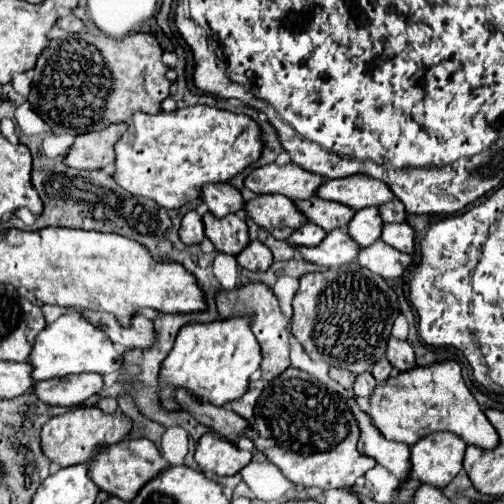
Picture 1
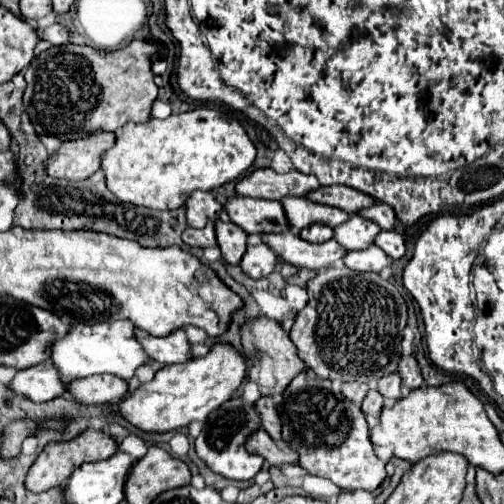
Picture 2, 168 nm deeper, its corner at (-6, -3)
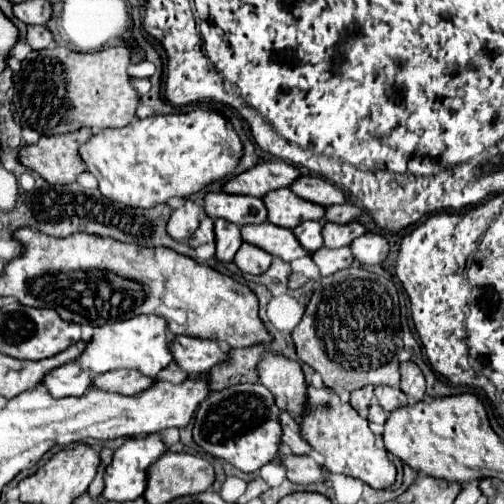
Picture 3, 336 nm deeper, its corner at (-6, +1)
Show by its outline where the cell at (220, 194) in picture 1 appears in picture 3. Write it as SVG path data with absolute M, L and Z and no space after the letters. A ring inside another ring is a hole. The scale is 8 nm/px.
M188 199L184 203L184 207L180 207L172 213L172 217L168 221L168 235L176 241L188 239L198 229L198 221L202 215L204 215L202 205Z

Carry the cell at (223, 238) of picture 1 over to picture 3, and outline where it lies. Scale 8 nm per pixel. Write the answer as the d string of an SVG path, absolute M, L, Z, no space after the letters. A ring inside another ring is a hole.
M216 219L214 233L216 233L216 257L220 261L232 261L236 255L236 249L240 249L242 245L240 227L230 221Z

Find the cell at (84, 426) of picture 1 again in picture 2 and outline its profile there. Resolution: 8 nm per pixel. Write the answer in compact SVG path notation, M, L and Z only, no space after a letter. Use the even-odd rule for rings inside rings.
M88 429L84 433L80 433L76 439L72 441L62 441L62 443L50 443L44 447L44 451L38 455L38 459L34 461L34 465L30 467L28 475L26 475L26 489L32 493L44 493L50 491L54 487L64 487L72 475L72 471L76 467L80 467L82 463L96 463L102 459L108 459L110 455L116 453L116 441L112 437L108 437L102 431L94 431Z

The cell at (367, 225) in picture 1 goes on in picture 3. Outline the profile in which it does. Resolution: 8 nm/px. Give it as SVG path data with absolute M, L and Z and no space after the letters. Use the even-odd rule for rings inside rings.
M354 221L354 223L348 223L348 225L338 225L338 223L324 223L324 229L322 229L322 237L324 237L324 247L328 249L340 249L340 247L346 247L350 245L356 237L364 235L368 229Z

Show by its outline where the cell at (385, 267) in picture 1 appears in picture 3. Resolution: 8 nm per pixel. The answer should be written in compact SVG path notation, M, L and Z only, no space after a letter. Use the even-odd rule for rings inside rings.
M320 247L314 255L312 255L314 263L320 267L320 273L322 275L332 275L348 265L354 263L354 255L350 253L348 247L342 247L342 249L326 249L326 247Z

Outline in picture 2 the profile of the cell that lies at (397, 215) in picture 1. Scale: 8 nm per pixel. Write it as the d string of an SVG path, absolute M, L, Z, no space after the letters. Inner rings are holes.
M374 203L372 207L358 211L358 215L368 219L368 221L374 221L382 229L392 229L396 225L396 217L394 217L392 209L388 205L382 205L382 203Z

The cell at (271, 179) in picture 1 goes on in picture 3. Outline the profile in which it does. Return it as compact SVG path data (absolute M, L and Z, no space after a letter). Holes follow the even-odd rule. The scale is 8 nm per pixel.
M260 161L252 169L236 175L224 185L226 193L264 197L270 191L290 187L300 177L300 169L284 161Z

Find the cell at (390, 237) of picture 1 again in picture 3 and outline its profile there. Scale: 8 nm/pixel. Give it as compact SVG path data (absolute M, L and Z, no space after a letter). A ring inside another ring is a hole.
M366 233L366 235L358 237L358 239L354 239L350 249L352 249L354 257L364 265L382 263L390 253L388 239L382 237L380 233Z

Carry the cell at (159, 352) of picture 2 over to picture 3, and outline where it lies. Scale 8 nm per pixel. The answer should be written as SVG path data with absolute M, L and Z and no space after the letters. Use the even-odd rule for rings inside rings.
M172 335L170 351L174 353L174 361L178 363L178 367L188 375L208 373L214 365L226 361L226 351L210 339Z

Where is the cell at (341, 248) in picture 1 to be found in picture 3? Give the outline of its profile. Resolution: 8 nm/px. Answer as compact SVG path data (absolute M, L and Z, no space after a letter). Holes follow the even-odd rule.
M260 223L260 225L244 225L242 229L242 239L246 243L252 243L260 249L264 249L266 253L280 257L282 261L294 261L300 257L312 257L310 251L302 249L302 245L298 245L298 239L294 237L294 233L290 229L284 227L276 227L274 223Z

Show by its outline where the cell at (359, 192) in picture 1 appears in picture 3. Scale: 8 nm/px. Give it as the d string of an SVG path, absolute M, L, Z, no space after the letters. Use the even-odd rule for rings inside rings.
M302 175L300 179L296 179L290 189L306 199L306 201L312 201L312 203L318 203L318 205L336 205L332 199L348 199L346 193L342 193L334 183L322 179L322 177L316 177L316 175Z

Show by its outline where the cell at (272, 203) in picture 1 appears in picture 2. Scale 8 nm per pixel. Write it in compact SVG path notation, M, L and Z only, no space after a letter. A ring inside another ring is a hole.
M234 195L226 199L224 209L230 221L242 227L246 233L280 233L290 229L280 201L264 201Z

